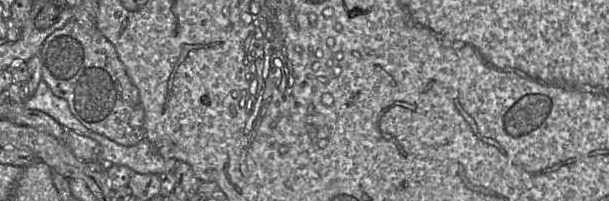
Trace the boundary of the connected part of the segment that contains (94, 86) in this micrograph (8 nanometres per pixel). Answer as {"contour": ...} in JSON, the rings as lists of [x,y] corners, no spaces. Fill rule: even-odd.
{"contour":[[[72,20],[55,30],[44,41],[41,52],[42,81],[59,98],[68,102],[72,114],[90,131],[123,146],[133,146],[145,138],[145,115],[138,89],[125,72],[115,47],[97,27],[84,28]]]}

